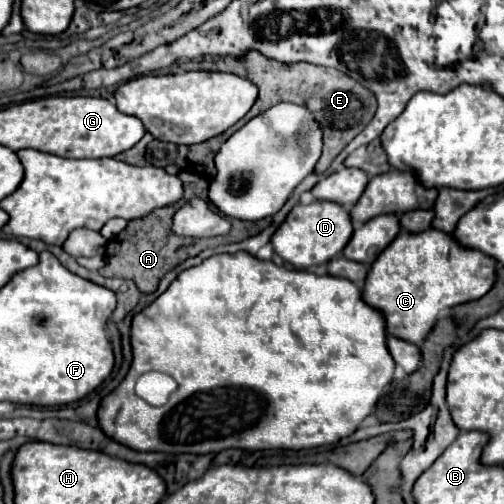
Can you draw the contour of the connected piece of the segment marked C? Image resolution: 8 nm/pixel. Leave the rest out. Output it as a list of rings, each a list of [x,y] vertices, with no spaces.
[[[434,228],[420,234],[402,230],[370,266],[362,286],[362,300],[382,312],[388,334],[410,344],[420,344],[440,310],[478,300],[492,288],[496,280],[494,268],[496,262],[490,256],[458,246],[450,234]]]

